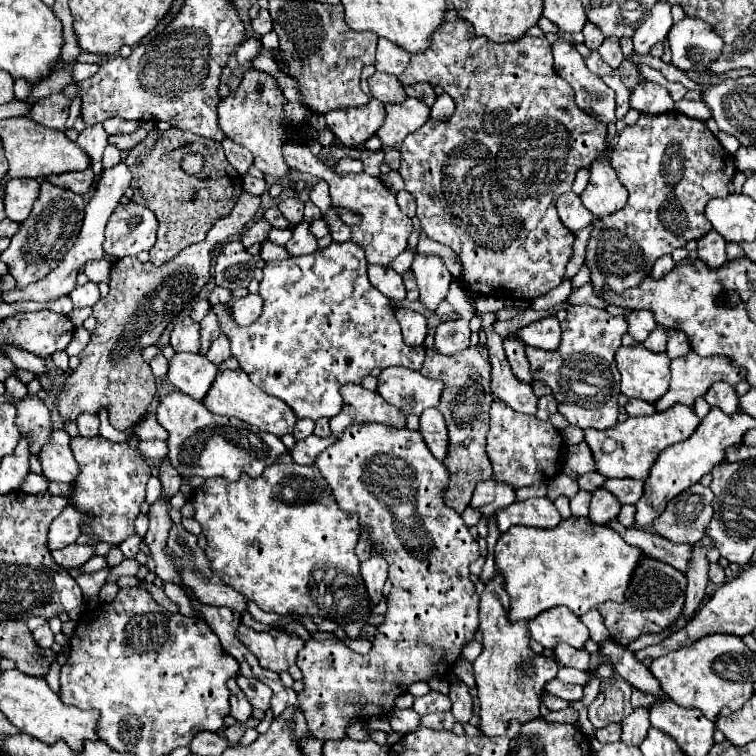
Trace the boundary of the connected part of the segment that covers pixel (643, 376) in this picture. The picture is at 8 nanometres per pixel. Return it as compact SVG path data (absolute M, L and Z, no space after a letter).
M644 346L620 348L616 366L622 376L622 394L650 404L668 392L670 358L666 352L650 352Z

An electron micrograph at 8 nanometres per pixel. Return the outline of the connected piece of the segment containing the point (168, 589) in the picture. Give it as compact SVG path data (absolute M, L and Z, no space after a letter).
M164 582L164 592L166 592L166 596L172 600L172 602L176 602L178 606L180 606L180 614L190 614L190 616L200 616L200 614L196 614L192 608L190 608L190 600L184 596L184 592L180 592L180 586L176 586L176 584L168 584L168 582Z

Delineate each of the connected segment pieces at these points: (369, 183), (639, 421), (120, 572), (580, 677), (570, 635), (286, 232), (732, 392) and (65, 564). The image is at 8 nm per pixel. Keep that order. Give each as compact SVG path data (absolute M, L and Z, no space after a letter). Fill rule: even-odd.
M290 142L284 146L284 160L288 162L290 168L312 174L316 178L322 178L328 182L330 186L330 196L332 196L332 204L340 206L340 208L350 208L354 212L358 212L362 216L362 222L358 228L348 228L336 212L328 212L324 214L324 218L330 224L330 236L334 242L348 242L354 240L356 244L360 244L366 252L366 260L370 264L382 264L382 266L390 266L390 262L402 252L410 248L415 250L418 244L418 231L413 229L412 220L416 216L416 202L414 196L406 190L400 190L396 194L398 204L394 194L378 180L368 176L366 172L360 174L338 174L334 170L334 166L326 166L324 162L320 162L312 152L308 152L306 144L298 144L298 142ZM400 206L400 208L398 208ZM404 212L404 214L402 214Z
M674 404L672 408L664 412L656 412L652 416L644 418L628 418L622 424L616 424L614 428L608 430L596 430L588 428L586 432L586 444L592 448L594 458L596 458L596 472L608 476L608 478L636 478L636 480L646 480L648 472L652 470L652 464L656 462L656 456L672 446L678 444L694 434L698 428L700 418L694 412L694 408L688 408L684 404ZM606 438L612 438L616 442L616 448L612 452L604 452L602 444Z
M132 558L132 560L122 560L118 566L114 566L114 568L110 570L108 582L116 582L120 576L136 576L138 568L140 568L140 564L138 564L134 558Z
M560 668L558 670L558 676L556 676L560 682L564 684L580 684L580 686L586 686L590 682L590 672L580 672L580 670L574 670L574 668Z
M556 606L530 620L530 638L540 642L544 648L554 648L560 642L584 648L588 634L590 632L582 620L564 606Z
M272 228L272 230L270 230L270 236L268 236L268 240L274 242L274 244L278 244L278 246L284 246L290 238L292 238L292 230L290 230L290 228L284 228L284 230Z
M724 380L712 384L712 388L706 392L704 398L706 398L706 402L710 406L718 406L718 408L722 408L728 414L736 412L736 406L738 406L736 388L732 384L724 384Z
M70 544L68 548L62 548L62 550L56 550L52 552L52 558L56 560L56 564L60 564L62 568L78 568L82 566L84 562L88 562L92 556L96 556L94 548L90 544L82 546L82 544Z

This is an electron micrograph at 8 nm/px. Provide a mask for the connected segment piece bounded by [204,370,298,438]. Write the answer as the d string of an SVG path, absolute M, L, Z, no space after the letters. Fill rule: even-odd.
M222 370L218 372L212 388L208 390L208 396L204 398L204 406L210 408L210 412L214 414L226 414L226 416L236 416L238 420L258 426L264 432L272 432L278 438L282 438L284 434L292 434L294 424L296 424L296 414L292 412L292 408L288 408L282 400L278 400L276 396L270 396L266 392L262 392L256 384L252 384L252 380L248 380L244 370Z

